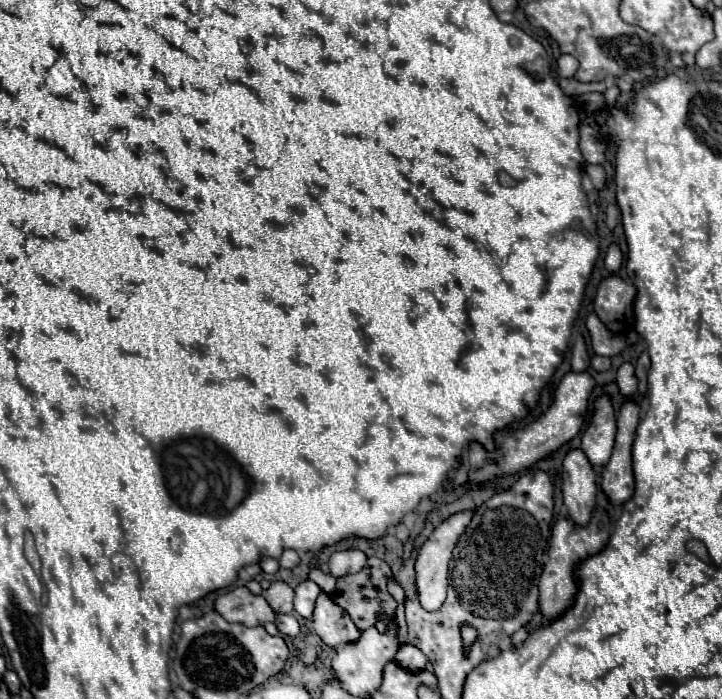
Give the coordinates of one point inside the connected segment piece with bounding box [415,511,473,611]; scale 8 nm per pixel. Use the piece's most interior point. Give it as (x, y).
(431, 566)

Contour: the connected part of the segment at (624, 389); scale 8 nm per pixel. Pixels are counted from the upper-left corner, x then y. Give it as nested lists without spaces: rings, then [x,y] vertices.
[[[621,365],[617,371],[617,385],[623,397],[633,397],[637,391],[637,377],[633,365]]]

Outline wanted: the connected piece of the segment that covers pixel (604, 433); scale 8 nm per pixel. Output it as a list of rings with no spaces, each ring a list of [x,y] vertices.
[[[609,397],[595,401],[595,415],[581,439],[581,451],[593,467],[605,467],[609,463],[615,443],[615,415]]]

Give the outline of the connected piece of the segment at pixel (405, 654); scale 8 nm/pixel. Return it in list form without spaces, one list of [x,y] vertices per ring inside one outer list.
[[[403,645],[399,647],[399,653],[395,655],[395,663],[411,673],[417,673],[417,671],[423,671],[425,665],[427,665],[427,657],[417,649],[417,647],[411,647],[411,645]]]

